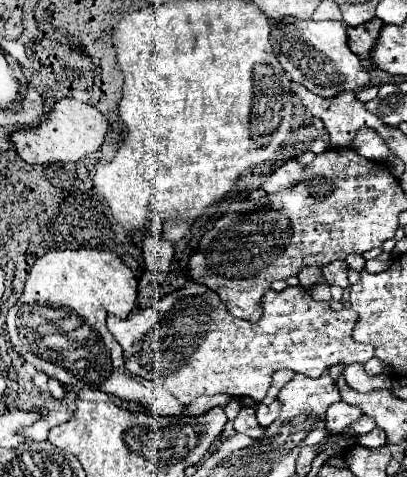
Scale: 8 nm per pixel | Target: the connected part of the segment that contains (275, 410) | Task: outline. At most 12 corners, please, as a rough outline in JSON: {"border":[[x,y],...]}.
{"border":[[279,399],[271,405],[257,405],[257,419],[271,425],[281,411]]}

